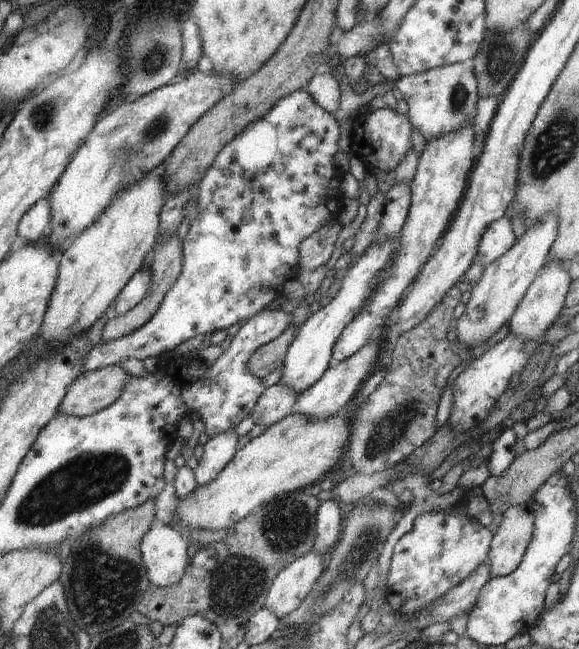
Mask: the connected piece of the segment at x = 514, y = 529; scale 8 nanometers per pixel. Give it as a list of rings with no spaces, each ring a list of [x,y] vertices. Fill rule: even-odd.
[[[514,505],[505,510],[487,558],[493,577],[509,575],[522,562],[534,525],[535,516],[529,505]]]

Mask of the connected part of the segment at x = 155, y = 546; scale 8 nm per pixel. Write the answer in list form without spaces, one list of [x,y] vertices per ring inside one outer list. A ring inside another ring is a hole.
[[[169,526],[150,527],[139,547],[149,582],[156,589],[177,583],[189,566],[188,541]]]

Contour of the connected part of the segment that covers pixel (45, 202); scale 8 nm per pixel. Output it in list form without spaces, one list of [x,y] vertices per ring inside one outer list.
[[[49,196],[40,199],[30,207],[29,211],[20,219],[17,226],[17,234],[26,238],[28,243],[44,241],[47,231],[50,231],[51,208]]]

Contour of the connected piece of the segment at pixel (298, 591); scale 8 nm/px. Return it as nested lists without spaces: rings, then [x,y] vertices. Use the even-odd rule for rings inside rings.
[[[310,551],[283,568],[270,585],[265,607],[282,620],[302,604],[325,569],[326,557]]]

